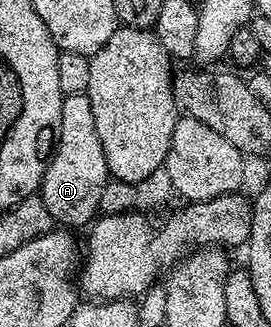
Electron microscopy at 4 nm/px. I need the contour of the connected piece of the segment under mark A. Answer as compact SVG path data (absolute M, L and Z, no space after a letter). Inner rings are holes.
M68 93L61 103L61 127L55 152L43 176L41 196L49 207L52 222L63 227L90 226L100 212L99 204L109 174L101 139L97 139L97 123L93 123L93 103L86 93Z

